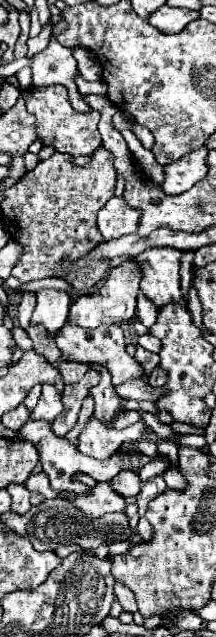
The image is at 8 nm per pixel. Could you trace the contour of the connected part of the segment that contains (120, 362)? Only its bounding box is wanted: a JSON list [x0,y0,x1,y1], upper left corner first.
[56,321,142,385]

